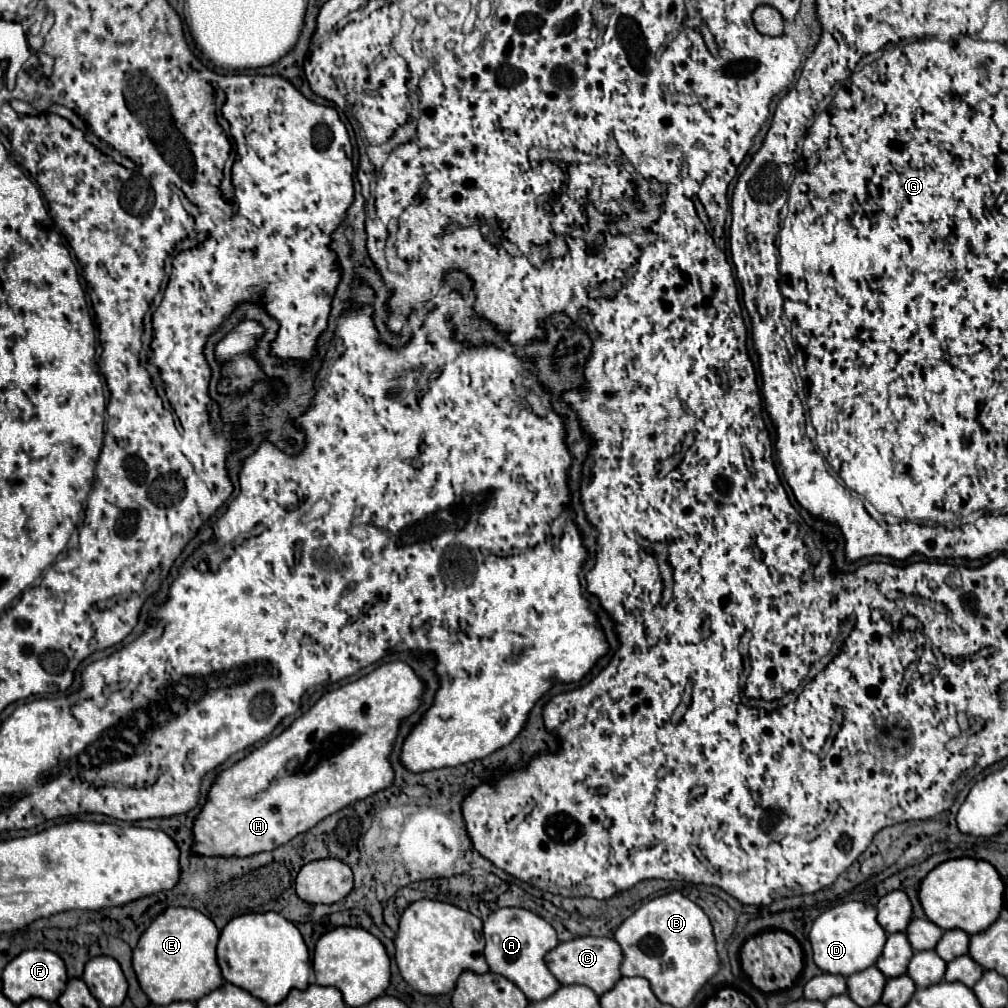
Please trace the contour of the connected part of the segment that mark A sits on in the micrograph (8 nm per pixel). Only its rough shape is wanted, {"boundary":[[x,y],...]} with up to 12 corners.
{"boundary":[[519,907],[483,923],[485,959],[529,1001],[561,983],[545,967],[555,929]]}

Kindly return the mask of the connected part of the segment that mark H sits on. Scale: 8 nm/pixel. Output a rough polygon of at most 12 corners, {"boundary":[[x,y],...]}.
{"boundary":[[425,683],[325,693],[225,769],[193,853],[247,857],[391,787]]}

